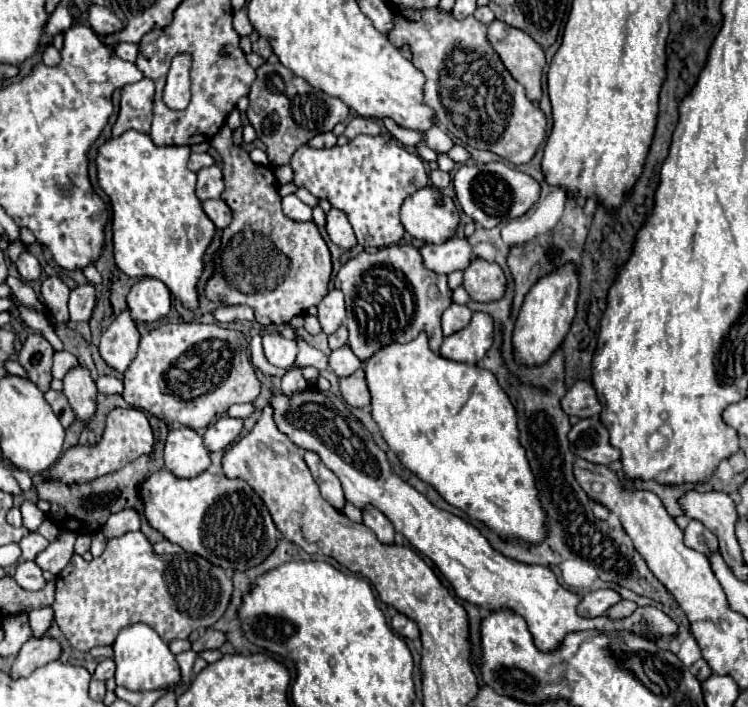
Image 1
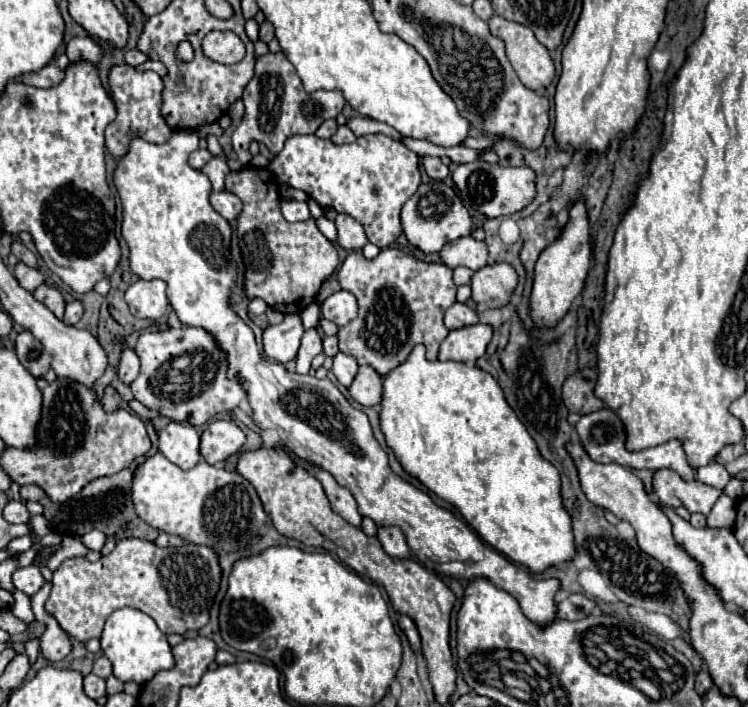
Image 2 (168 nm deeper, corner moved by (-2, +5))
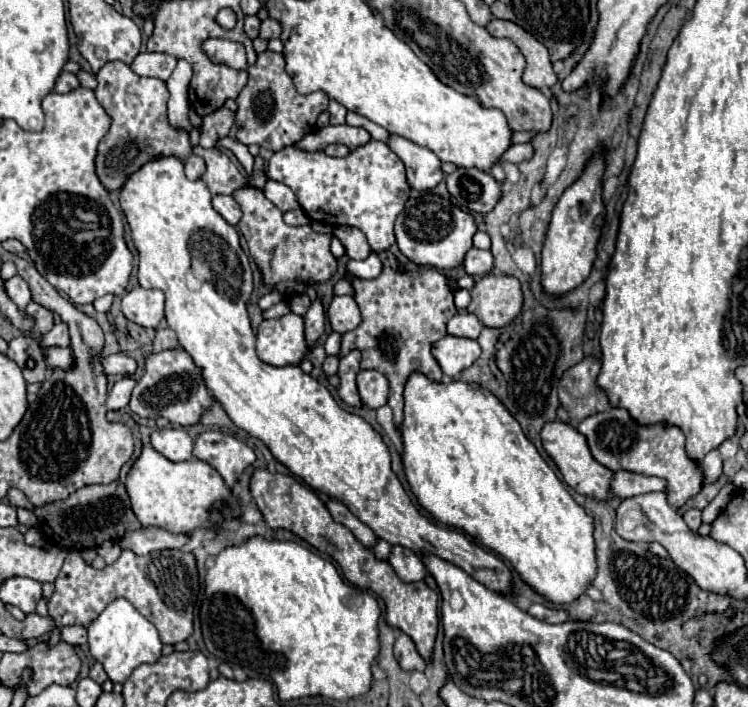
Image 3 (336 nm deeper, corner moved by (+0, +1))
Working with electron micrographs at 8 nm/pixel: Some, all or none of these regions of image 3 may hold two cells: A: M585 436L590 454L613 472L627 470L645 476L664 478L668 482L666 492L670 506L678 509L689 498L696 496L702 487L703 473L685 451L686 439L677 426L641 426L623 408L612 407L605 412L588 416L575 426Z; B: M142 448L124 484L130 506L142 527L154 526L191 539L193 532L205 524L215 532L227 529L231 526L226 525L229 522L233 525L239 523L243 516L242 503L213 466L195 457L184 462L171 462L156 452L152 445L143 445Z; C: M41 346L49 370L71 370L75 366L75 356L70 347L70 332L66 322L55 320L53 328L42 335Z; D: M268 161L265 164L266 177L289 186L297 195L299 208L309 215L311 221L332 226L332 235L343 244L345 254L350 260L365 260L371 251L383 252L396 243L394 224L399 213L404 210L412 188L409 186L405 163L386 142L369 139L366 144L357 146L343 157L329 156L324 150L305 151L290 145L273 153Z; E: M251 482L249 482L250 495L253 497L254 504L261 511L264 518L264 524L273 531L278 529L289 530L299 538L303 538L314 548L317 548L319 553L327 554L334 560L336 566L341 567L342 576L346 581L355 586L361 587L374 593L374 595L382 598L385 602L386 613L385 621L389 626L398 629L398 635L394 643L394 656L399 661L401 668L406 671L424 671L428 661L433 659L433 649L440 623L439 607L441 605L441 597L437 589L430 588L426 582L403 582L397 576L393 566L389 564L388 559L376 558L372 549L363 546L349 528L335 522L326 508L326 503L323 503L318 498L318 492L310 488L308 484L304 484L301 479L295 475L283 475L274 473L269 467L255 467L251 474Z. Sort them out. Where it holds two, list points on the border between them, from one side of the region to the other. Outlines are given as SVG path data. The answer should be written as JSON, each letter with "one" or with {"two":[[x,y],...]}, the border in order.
{"A":"one","B":"one","C":{"two":[[69,345],[52,344],[42,346]]},"D":{"two":[[334,228],[337,225],[346,224],[360,229],[366,237],[371,250]]},"E":{"two":[[399,632],[401,630],[410,638],[416,651],[427,661]]}}

